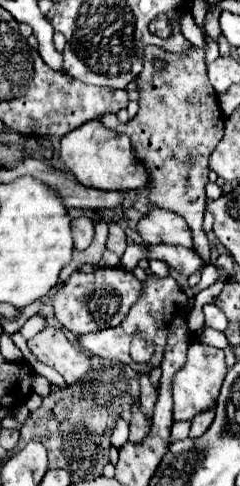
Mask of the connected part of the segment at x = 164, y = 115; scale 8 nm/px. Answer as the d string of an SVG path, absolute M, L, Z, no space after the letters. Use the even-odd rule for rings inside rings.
M147 47L145 49L145 67L143 67L143 71L141 71L141 75L137 77L137 81L139 81L139 85L141 85L141 89L139 89L139 93L141 93L141 99L139 99L139 113L129 121L129 123L121 123L119 119L117 119L117 115L115 113L105 113L105 115L101 115L99 117L99 121L117 133L125 133L125 135L129 135L131 137L131 143L133 143L133 155L137 155L137 157L141 157L143 161L145 161L145 167L147 167L147 171L149 171L149 175L151 175L151 201L157 205L157 207L161 207L161 209L167 209L167 211L173 211L173 213L177 213L177 215L183 215L183 219L189 223L189 227L191 227L191 231L193 231L193 239L195 239L195 251L203 257L203 261L205 263L209 263L209 241L207 241L207 235L205 235L205 231L201 229L201 225L203 225L203 211L205 211L205 207L207 207L207 197L205 197L205 183L207 183L207 175L209 175L209 157L211 157L211 153L215 151L215 145L223 139L223 115L221 115L221 109L217 107L217 93L215 93L215 89L211 87L211 83L209 83L209 79L207 79L207 65L205 65L205 51L203 49L199 49L199 47L193 47L193 51L189 51L189 55L175 55L175 53L169 53L169 51L163 51L161 47ZM157 59L161 59L163 61L163 67L161 69L157 69L155 67L155 61Z

